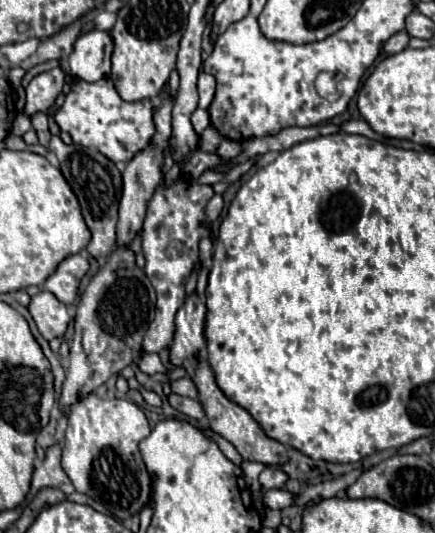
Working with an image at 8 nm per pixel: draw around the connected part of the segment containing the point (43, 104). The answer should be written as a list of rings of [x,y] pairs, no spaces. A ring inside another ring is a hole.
[[[59,67],[33,77],[25,89],[27,101],[25,101],[25,107],[21,109],[21,113],[29,115],[29,117],[33,113],[39,113],[39,111],[45,113],[47,109],[53,107],[63,85],[65,85],[65,73]]]

